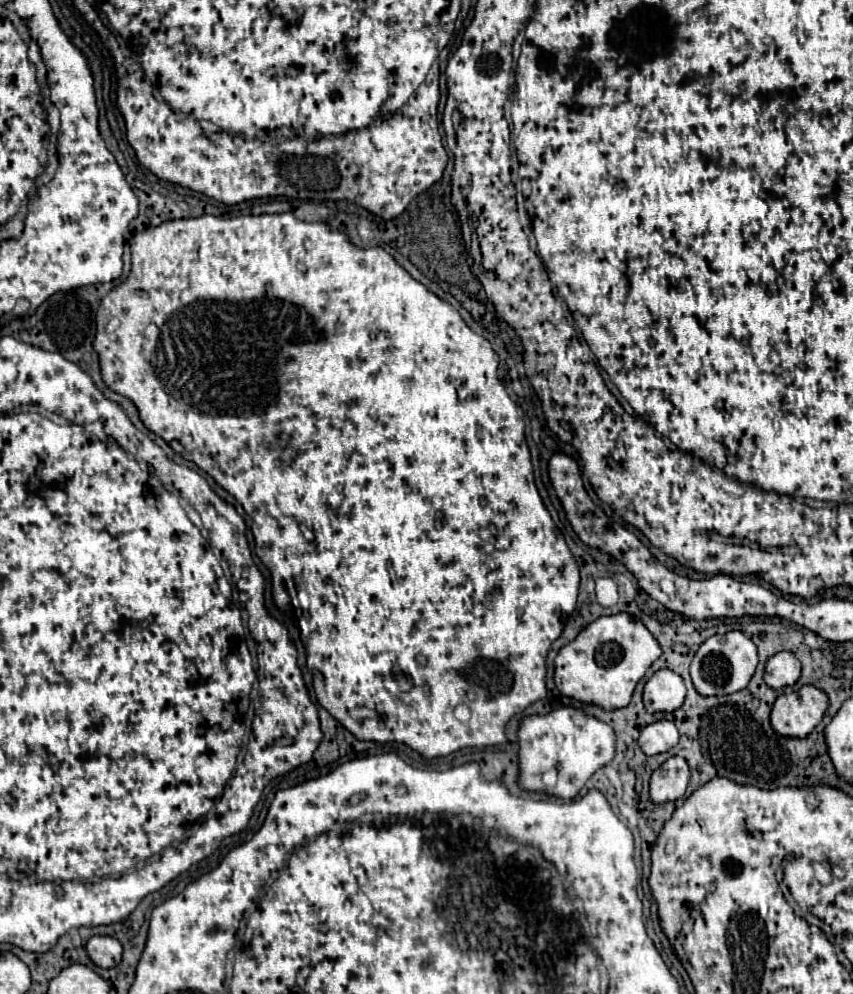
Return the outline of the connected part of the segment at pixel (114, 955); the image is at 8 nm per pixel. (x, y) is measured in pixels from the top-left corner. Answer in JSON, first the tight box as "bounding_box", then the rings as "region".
{"bounding_box":[85,936,123,968],"region":[[[93,936],[85,944],[85,948],[87,948],[89,958],[101,968],[113,968],[121,962],[123,948],[121,948],[119,940],[111,938],[111,936]]]}

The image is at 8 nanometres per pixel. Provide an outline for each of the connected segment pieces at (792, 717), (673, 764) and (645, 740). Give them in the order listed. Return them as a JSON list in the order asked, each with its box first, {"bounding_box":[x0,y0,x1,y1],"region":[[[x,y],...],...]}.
[{"bounding_box":[771,686,827,738],"region":[[[803,686],[797,692],[781,694],[771,710],[771,728],[779,736],[787,738],[803,738],[813,732],[827,710],[827,694],[813,688]]]},{"bounding_box":[649,756,689,804],"region":[[[673,756],[663,762],[651,776],[649,798],[653,804],[665,804],[681,800],[689,784],[689,766],[683,758]]]},{"bounding_box":[639,720,679,756],"region":[[[657,720],[641,730],[639,746],[647,756],[669,752],[679,742],[679,732],[673,722]]]}]

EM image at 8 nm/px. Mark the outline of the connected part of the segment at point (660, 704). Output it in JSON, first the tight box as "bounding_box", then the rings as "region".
{"bounding_box":[643,670,685,712],"region":[[[657,670],[643,688],[647,712],[675,712],[685,700],[685,684],[673,670]]]}

